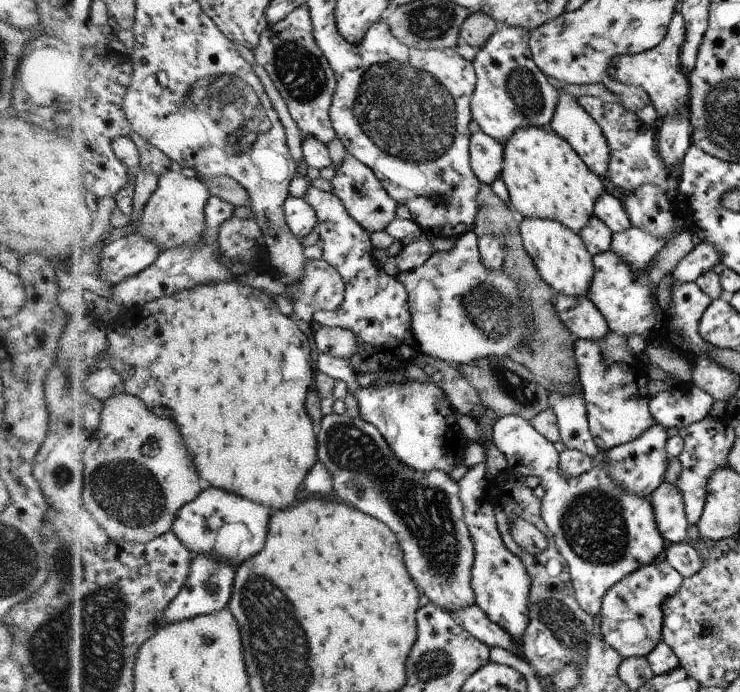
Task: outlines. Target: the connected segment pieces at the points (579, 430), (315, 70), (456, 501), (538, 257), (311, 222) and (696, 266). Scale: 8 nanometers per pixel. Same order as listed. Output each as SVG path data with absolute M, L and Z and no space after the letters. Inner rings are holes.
M549 392L550 406L555 412L560 440L568 450L578 450L591 459L598 454L587 419L585 397L580 394L562 396L560 392Z
M306 3L300 6L286 20L268 27L254 54L256 62L265 67L286 100L303 140L316 136L327 145L334 139L335 127L331 123L330 110L338 81L316 40L311 5Z
M330 414L330 416L324 416L318 429L319 437L319 461L324 464L328 469L330 476L332 477L332 484L336 488L336 494L352 504L354 508L360 508L360 512L368 512L370 516L378 518L378 520L384 520L384 524L388 524L388 528L392 528L392 532L396 532L396 536L399 537L399 542L404 550L404 556L407 559L407 570L416 579L416 584L419 584L420 590L424 592L426 601L432 602L432 604L439 605L440 608L451 613L456 618L454 612L460 612L460 608L470 608L476 605L475 590L471 584L471 571L474 568L475 562L475 547L474 541L471 539L470 529L468 528L467 521L464 520L464 507L462 498L459 496L459 483L450 477L450 475L442 470L432 470L430 472L416 472L415 469L408 468L406 464L403 464L395 453L392 452L391 446L388 444L386 438L380 432L375 425L370 424L362 417L350 418L348 415Z
M524 218L519 223L519 232L523 246L534 262L537 272L556 294L564 294L570 298L588 297L594 282L595 263L579 233L550 218Z
M291 196L285 204L287 220L301 241L310 236L320 224L319 212L308 202L307 198Z
M700 242L676 264L670 276L676 282L692 282L703 272L713 270L720 262L722 262L720 248L710 242Z

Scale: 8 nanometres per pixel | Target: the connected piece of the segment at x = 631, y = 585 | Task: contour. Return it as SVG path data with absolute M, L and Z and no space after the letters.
M665 558L646 564L616 583L603 599L601 633L608 646L623 658L647 657L663 640L663 607L683 584L683 575L676 572Z

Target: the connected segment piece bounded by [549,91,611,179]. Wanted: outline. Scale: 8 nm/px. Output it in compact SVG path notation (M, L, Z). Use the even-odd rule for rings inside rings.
M559 91L559 106L555 111L554 118L549 124L549 128L562 136L564 140L569 141L572 148L582 157L584 164L591 168L596 176L604 179L609 171L611 162L611 149L607 138L603 135L599 123L594 117L568 92Z

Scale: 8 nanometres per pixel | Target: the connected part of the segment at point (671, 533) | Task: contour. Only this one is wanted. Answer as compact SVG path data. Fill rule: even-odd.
M665 480L650 494L649 499L655 509L654 518L658 524L658 532L671 544L686 542L689 524L680 489Z

